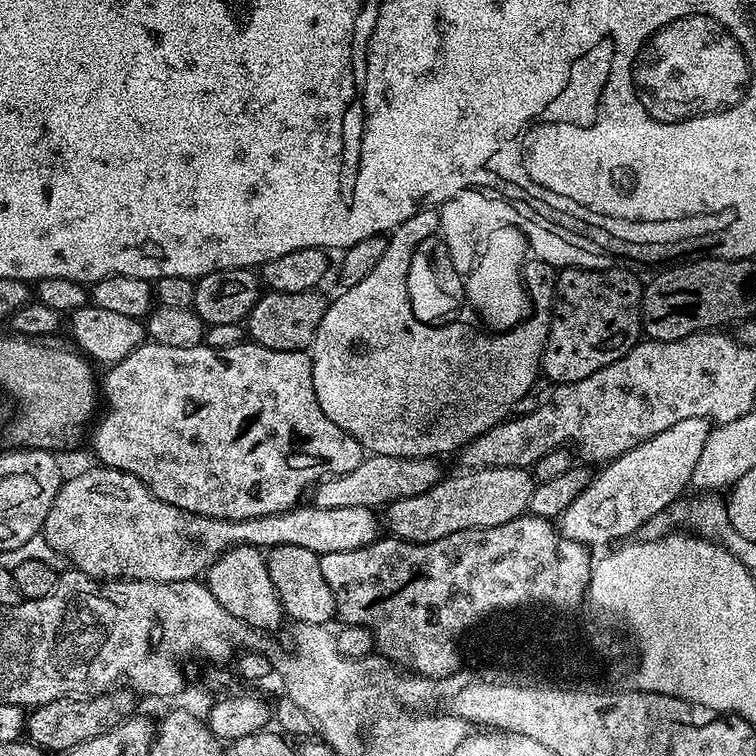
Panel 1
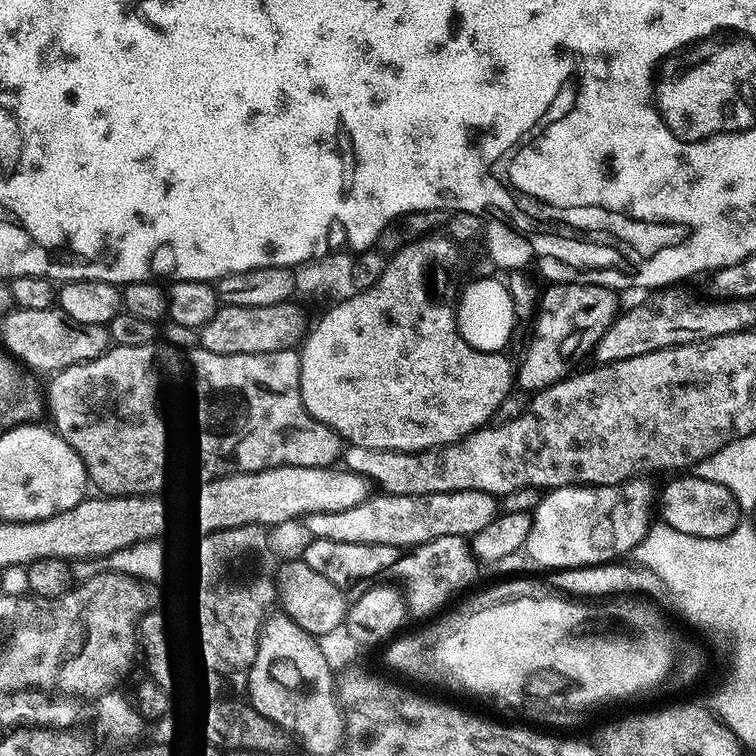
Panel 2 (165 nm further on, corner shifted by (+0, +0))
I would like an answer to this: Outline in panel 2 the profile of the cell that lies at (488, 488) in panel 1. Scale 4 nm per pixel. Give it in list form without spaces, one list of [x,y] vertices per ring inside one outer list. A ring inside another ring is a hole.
[[[454,490],[421,496],[389,496],[373,494],[366,502],[350,506],[350,510],[334,510],[303,517],[303,523],[317,540],[385,544],[405,550],[425,544],[434,538],[475,536],[482,526],[490,526],[498,514],[497,497],[482,490]]]

